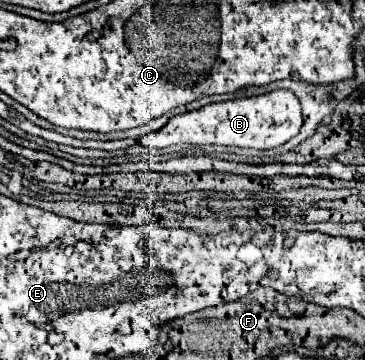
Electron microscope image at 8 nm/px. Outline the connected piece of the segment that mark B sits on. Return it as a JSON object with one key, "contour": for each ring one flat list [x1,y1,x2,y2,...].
{"contour":[[274,90,260,96,236,98,228,102,208,104,196,112,174,116,164,128,150,132,142,138,158,138,154,148,166,148,172,144,222,144,238,148,270,150,286,144,302,128,300,102,290,90]]}

